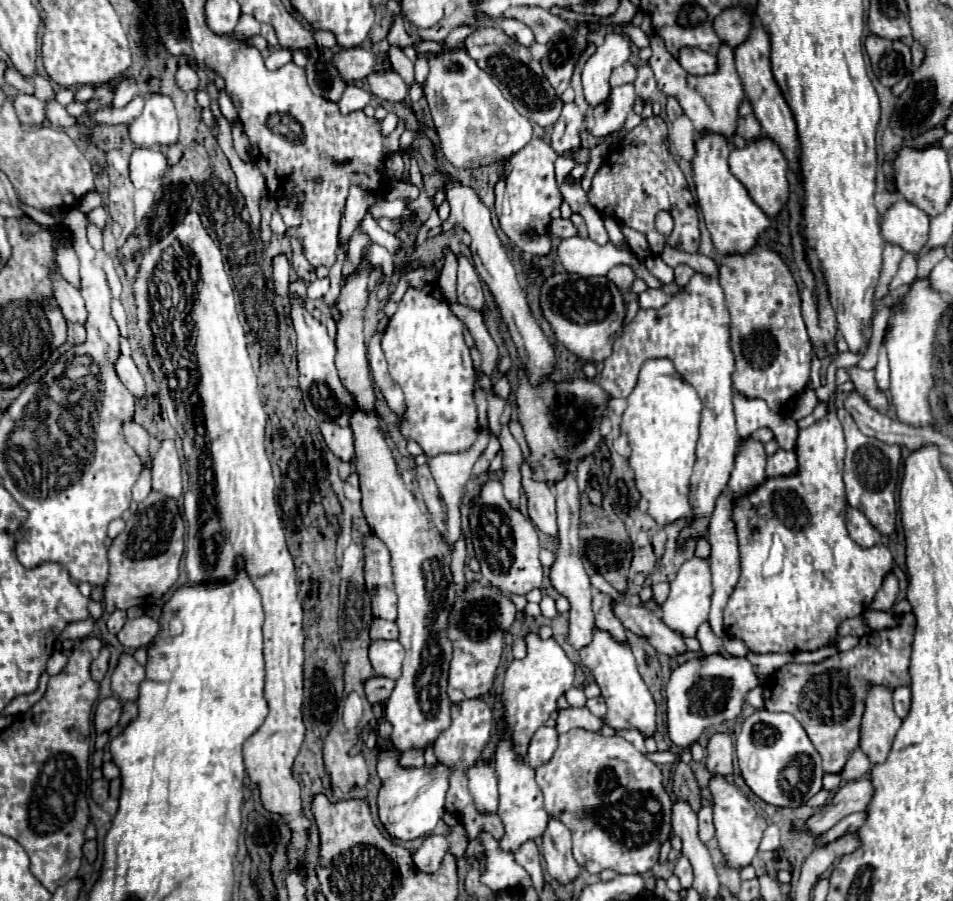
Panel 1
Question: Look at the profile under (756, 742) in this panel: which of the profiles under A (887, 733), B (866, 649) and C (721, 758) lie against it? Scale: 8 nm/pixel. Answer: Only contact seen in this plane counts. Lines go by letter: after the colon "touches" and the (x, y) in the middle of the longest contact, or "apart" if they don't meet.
A: apart
B: touches (805, 733)
C: touches (734, 746)

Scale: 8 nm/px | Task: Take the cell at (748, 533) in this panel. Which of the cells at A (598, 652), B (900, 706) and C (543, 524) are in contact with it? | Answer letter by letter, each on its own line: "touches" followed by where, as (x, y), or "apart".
A: apart
B: apart
C: apart

